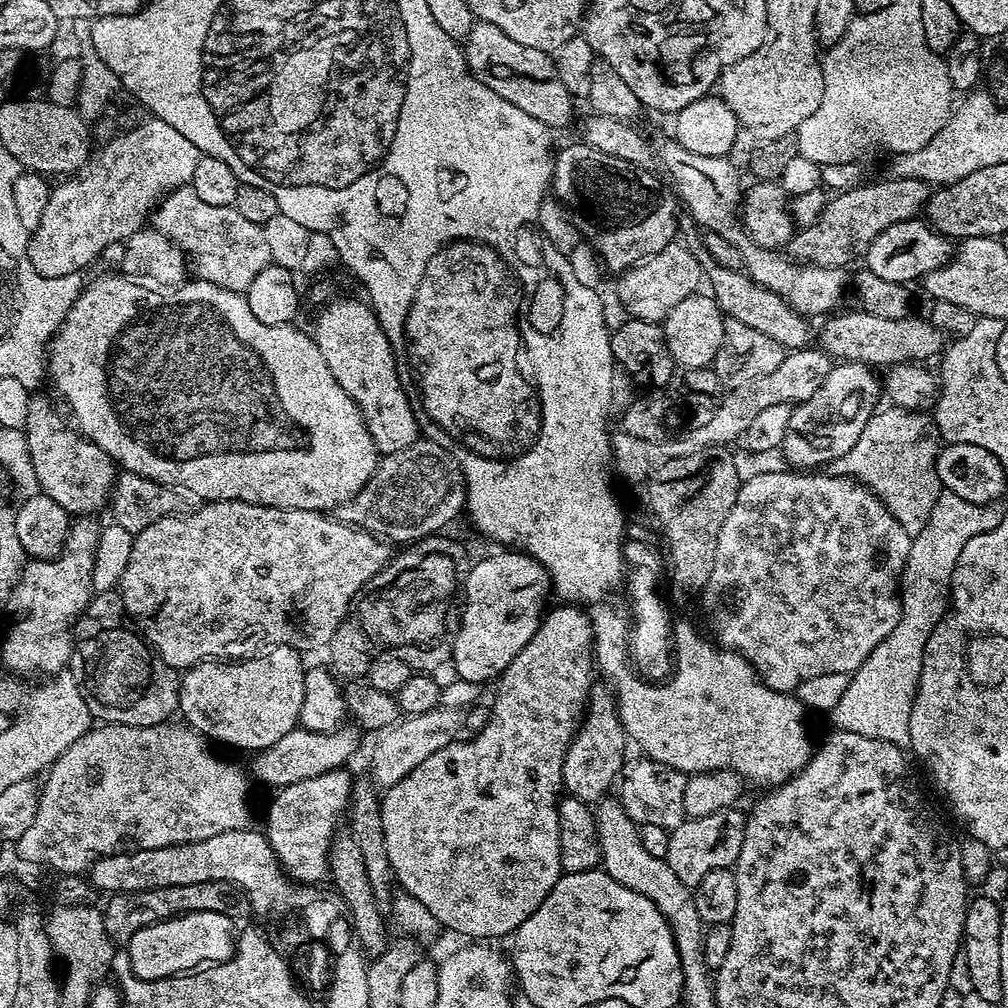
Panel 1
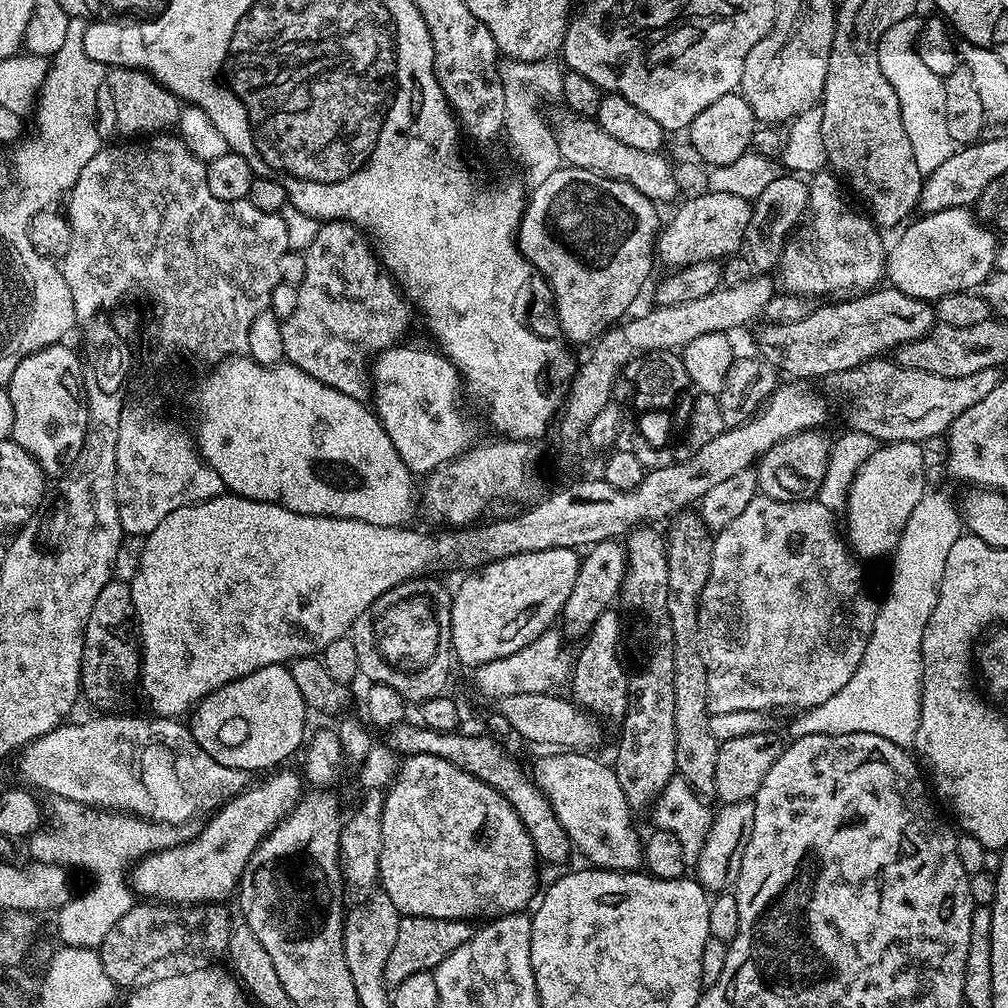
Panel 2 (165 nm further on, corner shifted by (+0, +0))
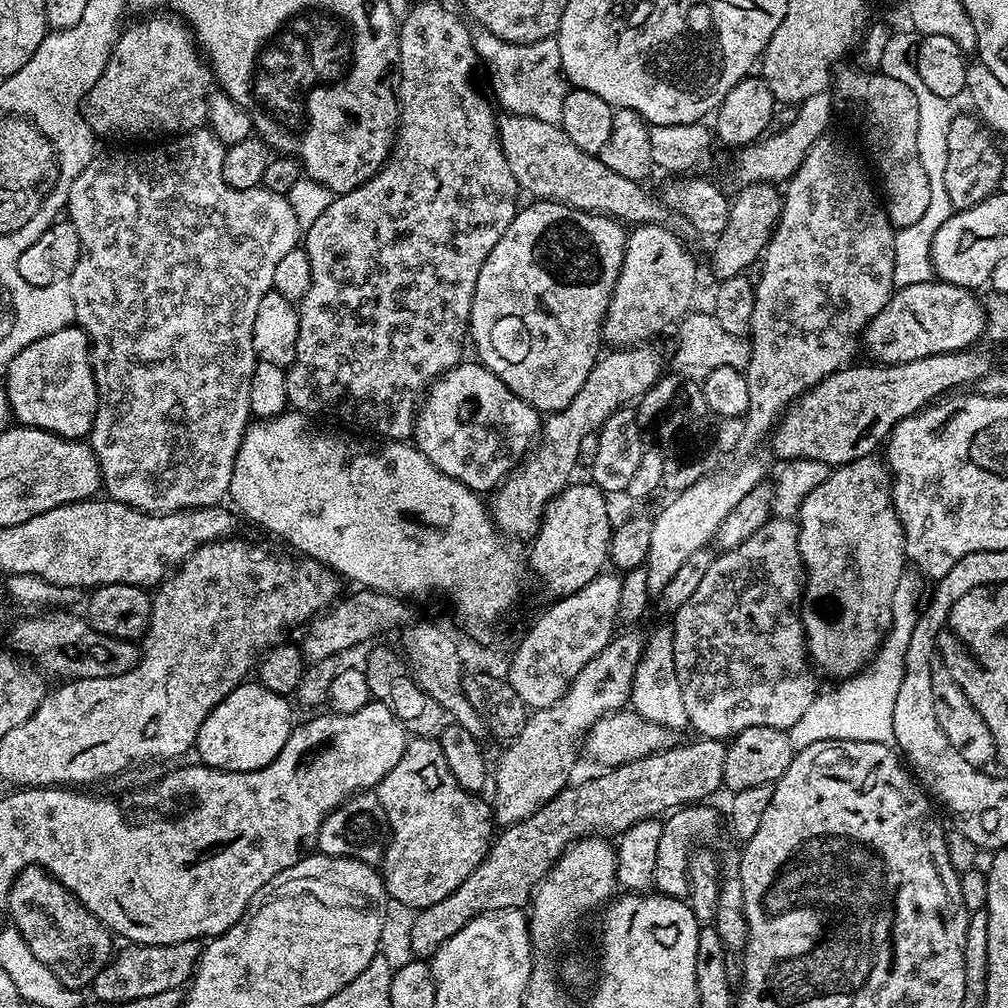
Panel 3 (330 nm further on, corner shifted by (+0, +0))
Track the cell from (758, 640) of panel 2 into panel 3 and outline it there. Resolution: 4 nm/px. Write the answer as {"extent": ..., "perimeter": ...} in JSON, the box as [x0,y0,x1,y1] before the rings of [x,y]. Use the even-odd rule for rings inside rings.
{"extent":[670,518,818,741],"perimeter":[[[770,518],[742,546],[721,551],[713,559],[710,570],[706,570],[706,575],[702,578],[698,590],[682,602],[682,606],[674,613],[674,619],[670,627],[673,632],[674,648],[674,666],[677,668],[677,676],[681,680],[682,697],[686,704],[686,713],[689,715],[689,725],[691,731],[696,731],[701,737],[709,740],[727,741],[729,738],[738,735],[742,730],[750,726],[770,726],[771,728],[783,728],[785,730],[792,728],[802,714],[806,714],[810,702],[818,695],[816,688],[816,676],[813,665],[810,663],[808,649],[804,638],[804,624],[800,621],[797,609],[792,609],[792,603],[799,601],[802,596],[802,585],[806,579],[804,563],[800,557],[800,529],[795,519],[781,520],[779,518]]]}

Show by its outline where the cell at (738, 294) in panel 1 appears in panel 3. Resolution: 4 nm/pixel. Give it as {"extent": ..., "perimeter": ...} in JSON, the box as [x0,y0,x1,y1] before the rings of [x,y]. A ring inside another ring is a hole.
{"extent":[862,278,986,364],"perimeter":[[[933,278],[926,282],[918,282],[914,286],[896,288],[892,297],[878,310],[878,314],[864,327],[862,348],[869,352],[873,361],[882,364],[901,364],[914,362],[918,358],[930,358],[930,354],[946,354],[947,352],[962,352],[973,347],[979,336],[986,332],[984,320],[984,305],[981,297],[973,289],[947,284],[945,280]]]}

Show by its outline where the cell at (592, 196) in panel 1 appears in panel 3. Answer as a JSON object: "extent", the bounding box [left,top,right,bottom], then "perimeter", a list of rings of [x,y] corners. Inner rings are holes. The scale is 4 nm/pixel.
{"extent":[468,199,628,414],"perimeter":[[[533,199],[530,203],[517,211],[516,217],[506,226],[506,234],[498,238],[494,250],[482,262],[482,270],[478,270],[478,282],[474,286],[472,305],[470,306],[470,318],[468,319],[468,336],[470,344],[476,347],[475,359],[484,367],[489,368],[505,386],[509,388],[518,398],[522,398],[541,414],[561,412],[582,390],[582,386],[588,380],[590,370],[596,364],[602,352],[602,329],[604,326],[604,315],[610,306],[610,298],[614,294],[614,286],[618,282],[618,274],[622,270],[624,251],[628,241],[628,232],[625,225],[613,216],[602,212],[592,212],[586,209],[575,208],[572,205],[562,204],[556,200]]]}

